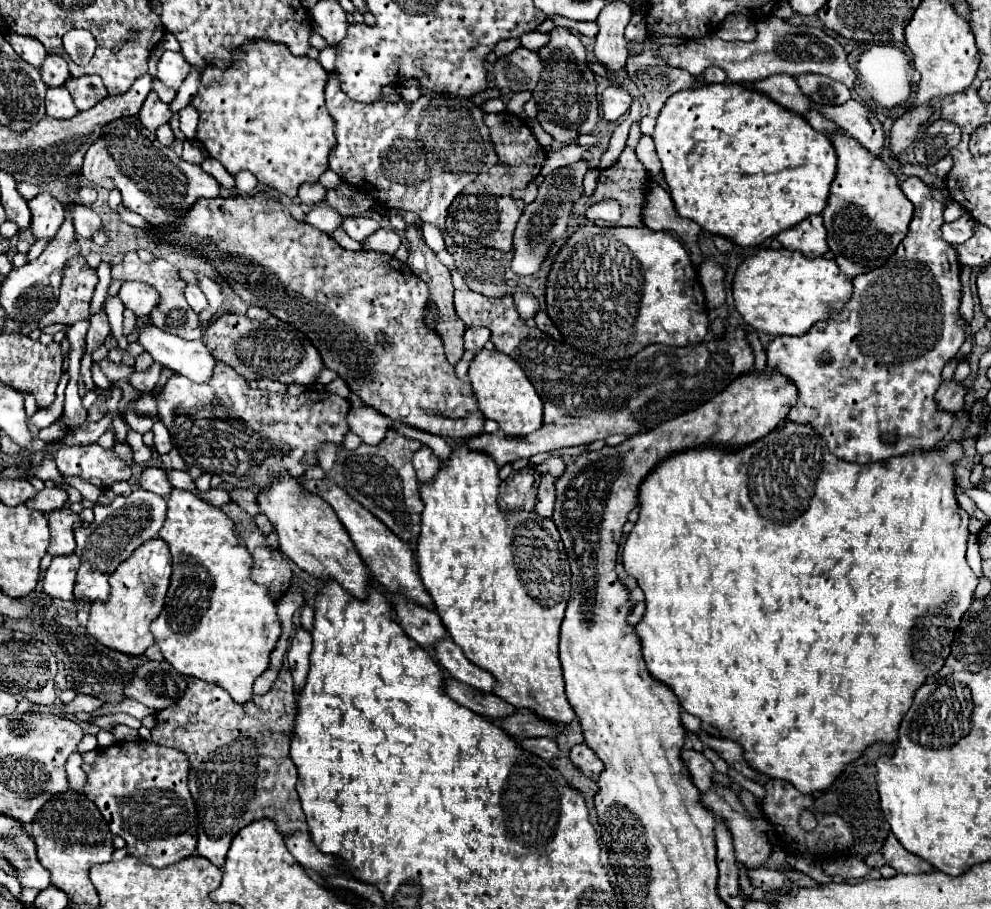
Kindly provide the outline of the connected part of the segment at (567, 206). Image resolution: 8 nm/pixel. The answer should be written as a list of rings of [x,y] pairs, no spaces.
[[[578,161],[566,167],[560,167],[556,171],[552,171],[550,175],[544,177],[542,187],[538,189],[538,197],[534,203],[526,205],[516,231],[514,231],[514,259],[512,259],[512,271],[518,275],[532,275],[540,269],[548,247],[554,243],[554,239],[558,239],[560,235],[566,233],[568,229],[568,213],[574,205],[574,201],[578,201],[584,195],[582,189],[582,179],[588,171],[586,161]]]

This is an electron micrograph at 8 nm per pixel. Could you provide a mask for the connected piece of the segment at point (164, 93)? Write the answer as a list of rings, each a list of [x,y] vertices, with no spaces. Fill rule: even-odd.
[[[154,81],[152,85],[154,85],[160,101],[166,101],[166,103],[172,103],[172,99],[174,99],[176,93],[178,93],[176,89],[166,89],[166,85],[162,85],[162,81]]]

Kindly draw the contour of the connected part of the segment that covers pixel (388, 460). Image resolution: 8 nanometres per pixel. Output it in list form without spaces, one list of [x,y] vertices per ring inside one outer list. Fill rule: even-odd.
[[[390,429],[386,439],[376,447],[362,443],[356,451],[346,451],[340,445],[322,445],[318,451],[318,461],[330,481],[334,481],[350,497],[360,501],[394,535],[398,535],[406,543],[412,543],[414,547],[418,541],[422,515],[418,479],[412,467],[412,455],[414,451],[418,451],[418,447],[422,447],[420,441],[408,439]]]

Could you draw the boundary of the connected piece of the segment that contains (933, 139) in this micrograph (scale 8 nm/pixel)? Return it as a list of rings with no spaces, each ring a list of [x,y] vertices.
[[[938,119],[928,125],[926,133],[914,143],[914,157],[920,165],[928,167],[938,163],[960,141],[960,129],[952,121]]]

